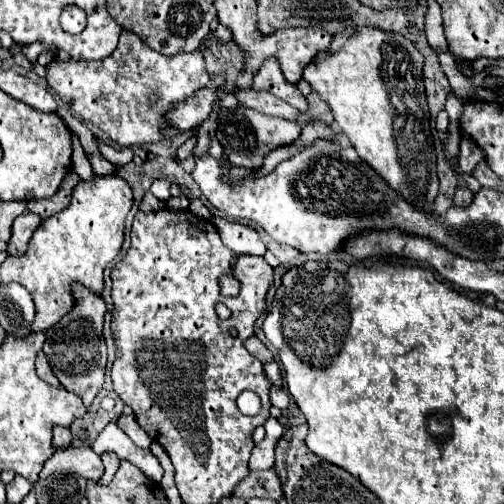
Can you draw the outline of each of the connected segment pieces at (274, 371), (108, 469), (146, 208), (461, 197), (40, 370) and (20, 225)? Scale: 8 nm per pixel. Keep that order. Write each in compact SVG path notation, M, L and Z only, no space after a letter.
M275 360L267 362L267 364L265 364L265 374L267 374L267 378L271 380L271 384L275 384L275 386L281 386L281 384L283 384L279 362L275 362Z
M105 452L103 454L103 464L105 464L105 474L101 478L101 484L109 484L117 472L117 466L119 466L119 456L115 452Z
M145 192L143 200L141 200L141 212L155 212L155 210L165 210L167 204L157 200L151 192Z
M457 186L457 188L455 188L455 198L453 198L453 202L455 202L457 206L469 206L471 200L473 200L473 192L471 192L467 186Z
M39 352L39 354L37 354L37 374L39 374L39 378L41 378L41 380L45 380L47 384L51 384L51 386L59 386L59 380L57 380L57 378L55 378L55 374L51 372L51 368L49 368L47 358L45 358L45 354L43 354L43 352Z
M21 214L15 224L13 224L13 236L9 240L9 254L25 254L25 248L29 246L29 238L33 236L33 232L37 230L37 226L41 224L41 218L37 218L37 214Z

